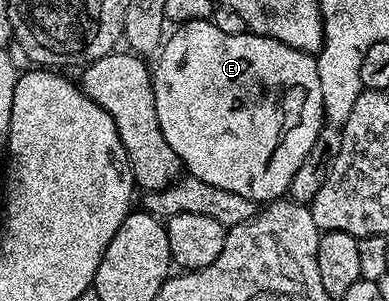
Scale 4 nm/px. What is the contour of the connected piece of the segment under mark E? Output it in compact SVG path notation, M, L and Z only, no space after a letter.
M210 19L188 21L179 24L175 29L178 30L174 34L171 32L165 38L156 57L158 66L155 64L152 69L156 119L160 119L160 131L164 139L168 139L168 147L176 151L176 155L181 159L185 172L189 176L200 179L204 183L212 183L212 187L224 187L224 191L236 191L236 195L244 195L244 199L252 199L259 203L269 203L285 198L290 191L292 175L296 175L300 163L304 163L304 155L312 151L312 143L316 143L316 135L320 135L324 124L317 56L288 47L271 37L261 37L258 33L247 31L240 35L224 35L224 31L220 31L220 27L216 27Z

